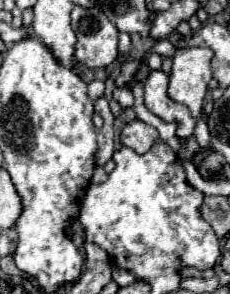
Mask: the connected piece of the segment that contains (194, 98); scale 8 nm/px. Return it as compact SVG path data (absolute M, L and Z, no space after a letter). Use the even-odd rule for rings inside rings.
M182 47L182 49L176 49L174 65L172 65L172 71L170 71L170 87L168 87L170 99L174 99L174 101L178 101L178 103L184 103L184 105L190 109L190 113L194 115L194 119L197 120L194 135L200 147L204 149L204 155L210 155L210 153L212 153L210 133L207 123L203 120L201 114L202 101L204 101L208 83L210 83L210 79L212 79L212 69L210 69L212 57L214 57L214 51L210 51L208 47Z

